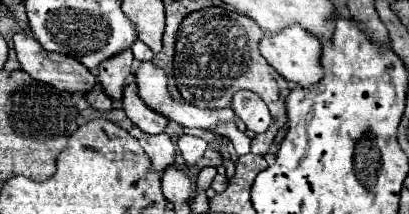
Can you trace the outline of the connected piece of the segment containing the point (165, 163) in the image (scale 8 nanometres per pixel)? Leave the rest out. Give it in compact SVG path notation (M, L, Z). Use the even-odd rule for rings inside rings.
M131 127L129 135L135 137L139 141L139 145L143 147L145 155L151 161L151 171L163 173L165 169L169 169L175 163L175 145L171 143L171 139L165 133L145 135L145 133L137 131L137 127Z

